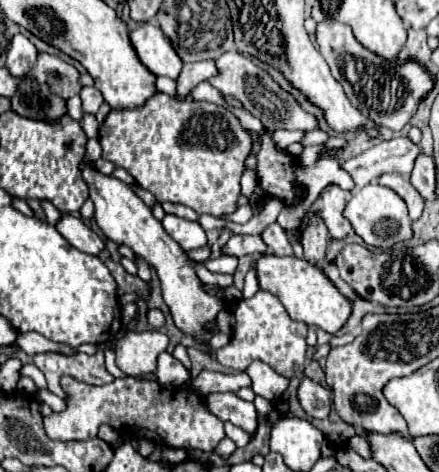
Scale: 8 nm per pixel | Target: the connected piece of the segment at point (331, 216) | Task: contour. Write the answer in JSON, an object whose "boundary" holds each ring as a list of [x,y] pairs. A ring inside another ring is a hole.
{"boundary":[[[328,186],[312,204],[312,212],[318,212],[324,218],[330,238],[344,238],[348,236],[348,230],[352,230],[352,224],[342,214],[350,198],[352,194],[342,190],[340,186]]]}

